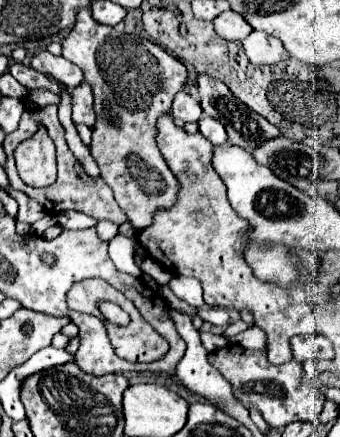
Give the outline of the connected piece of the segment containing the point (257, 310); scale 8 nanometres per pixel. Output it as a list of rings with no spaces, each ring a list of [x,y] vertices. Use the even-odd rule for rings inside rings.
[[[170,113],[158,117],[156,129],[158,149],[180,183],[180,203],[168,211],[158,211],[152,227],[138,233],[138,241],[174,275],[200,279],[208,305],[237,311],[250,309],[254,323],[268,335],[268,359],[274,365],[290,361],[290,339],[300,333],[318,333],[314,315],[316,283],[312,283],[318,265],[312,269],[306,267],[306,271],[302,271],[306,275],[300,275],[300,283],[288,289],[258,281],[244,259],[244,251],[250,245],[250,223],[232,209],[224,183],[218,179],[216,171],[212,171],[212,145],[208,139],[200,133],[186,133],[182,127],[176,127]]]

